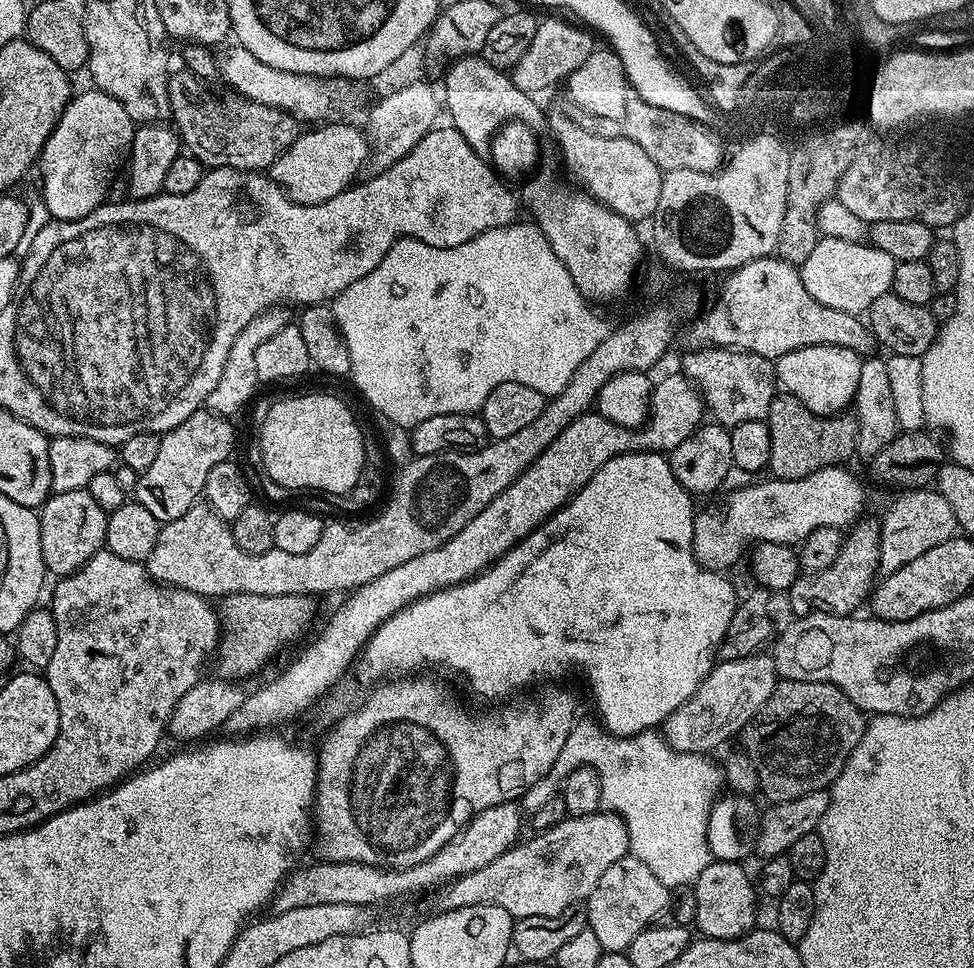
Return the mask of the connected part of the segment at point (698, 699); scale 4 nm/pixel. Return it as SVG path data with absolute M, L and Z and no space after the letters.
M757 654L737 660L720 660L709 670L708 676L700 683L698 690L694 690L694 694L664 721L662 735L668 741L668 746L676 752L711 753L711 748L726 743L731 736L739 737L743 733L745 726L754 718L754 714L762 710L766 698L770 698L777 683L776 664L771 655Z

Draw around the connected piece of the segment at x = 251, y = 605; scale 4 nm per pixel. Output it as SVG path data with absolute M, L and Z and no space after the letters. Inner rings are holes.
M230 594L223 597L218 604L222 637L215 657L215 675L236 682L244 678L240 676L252 676L259 668L266 667L283 648L290 647L311 626L316 616L316 604L313 597L298 594Z

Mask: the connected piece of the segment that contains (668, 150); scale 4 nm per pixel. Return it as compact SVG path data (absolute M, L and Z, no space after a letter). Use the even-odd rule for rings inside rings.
M645 100L629 103L619 124L619 135L642 146L663 173L670 170L715 172L726 159L726 144L724 148L719 134L708 128L712 126L703 120L686 118L686 114L674 114L674 110L662 110L662 106L650 106Z

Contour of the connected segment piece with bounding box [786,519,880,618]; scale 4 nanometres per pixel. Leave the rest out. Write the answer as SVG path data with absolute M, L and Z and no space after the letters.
M862 520L851 525L850 531L845 535L842 550L838 552L838 558L834 560L834 566L822 570L813 576L801 575L800 579L794 582L794 586L788 589L786 599L792 607L792 616L799 618L808 616L811 612L828 612L831 616L851 616L857 611L860 603L867 601L870 596L870 589L873 589L878 576L880 562L880 525L876 520Z

